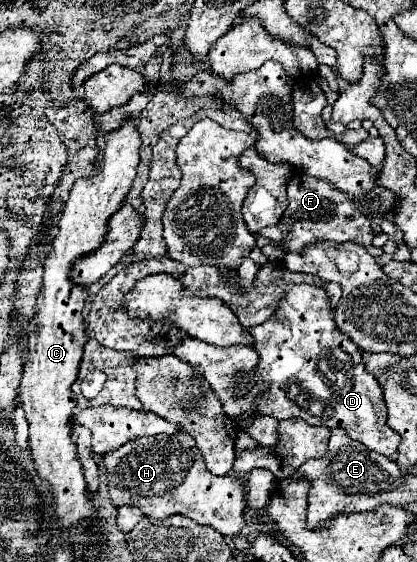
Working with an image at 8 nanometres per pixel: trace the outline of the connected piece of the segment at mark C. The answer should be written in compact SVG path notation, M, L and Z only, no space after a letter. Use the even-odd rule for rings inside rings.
M126 120L122 128L116 132L110 134L100 132L96 138L96 148L100 150L100 156L96 160L98 174L94 178L82 178L72 186L56 234L52 238L52 250L48 252L42 266L44 284L36 298L38 312L34 314L32 324L26 330L28 354L24 362L24 376L20 382L22 408L30 424L30 438L28 438L30 452L40 478L52 484L52 492L56 496L56 516L60 518L58 524L62 528L72 528L80 520L84 518L94 520L96 516L96 510L88 500L82 466L78 460L76 444L70 434L72 432L70 420L76 408L70 386L78 378L84 344L88 340L86 322L82 316L88 298L86 286L100 280L112 266L120 262L120 258L126 252L132 250L144 226L142 214L134 210L130 204L124 204L124 198L132 188L132 180L138 168L140 136L136 132L134 120ZM114 212L116 216L112 216ZM70 270L72 270L72 278L70 278Z

